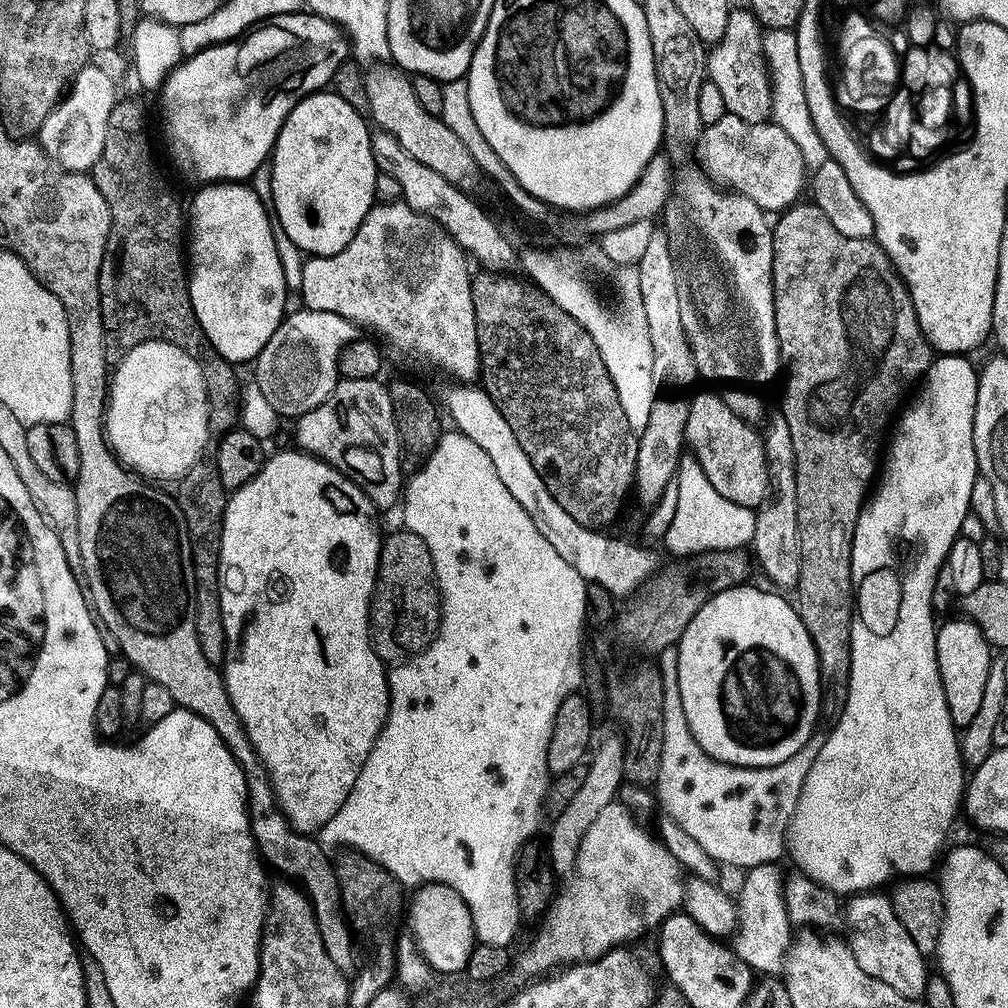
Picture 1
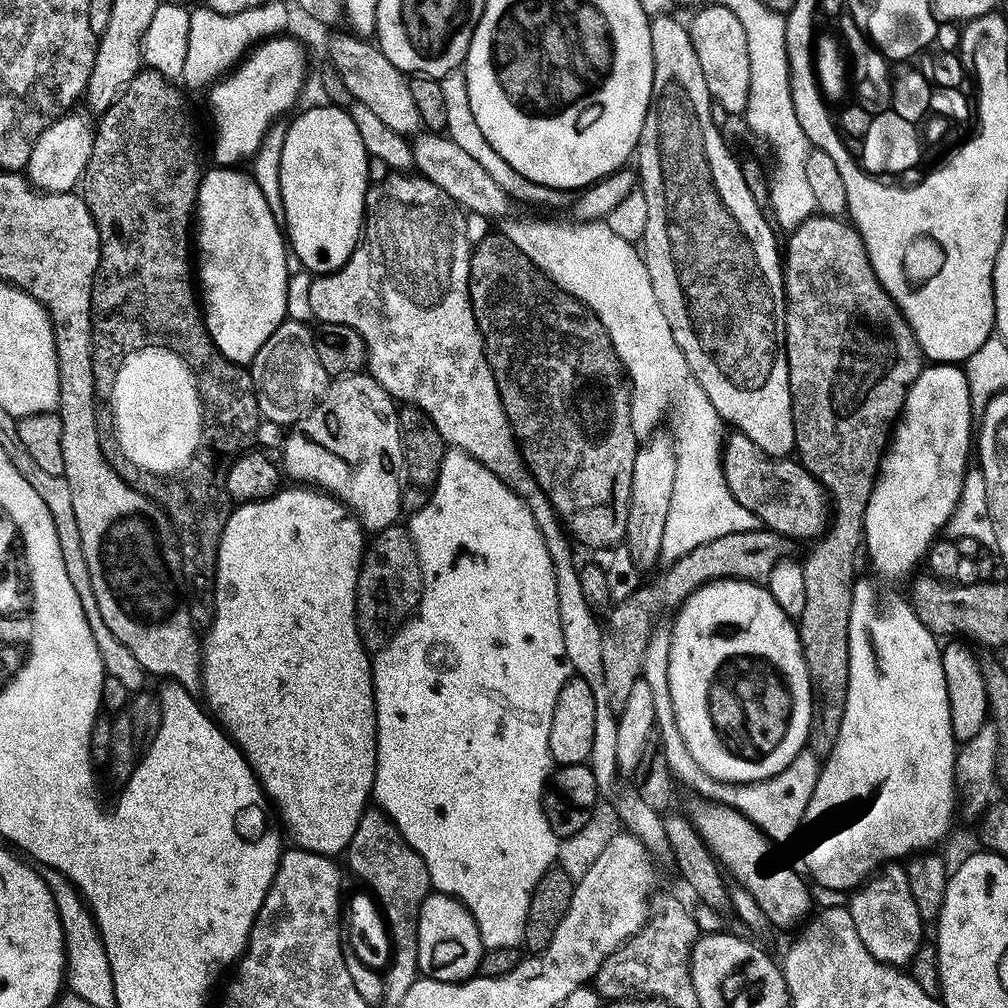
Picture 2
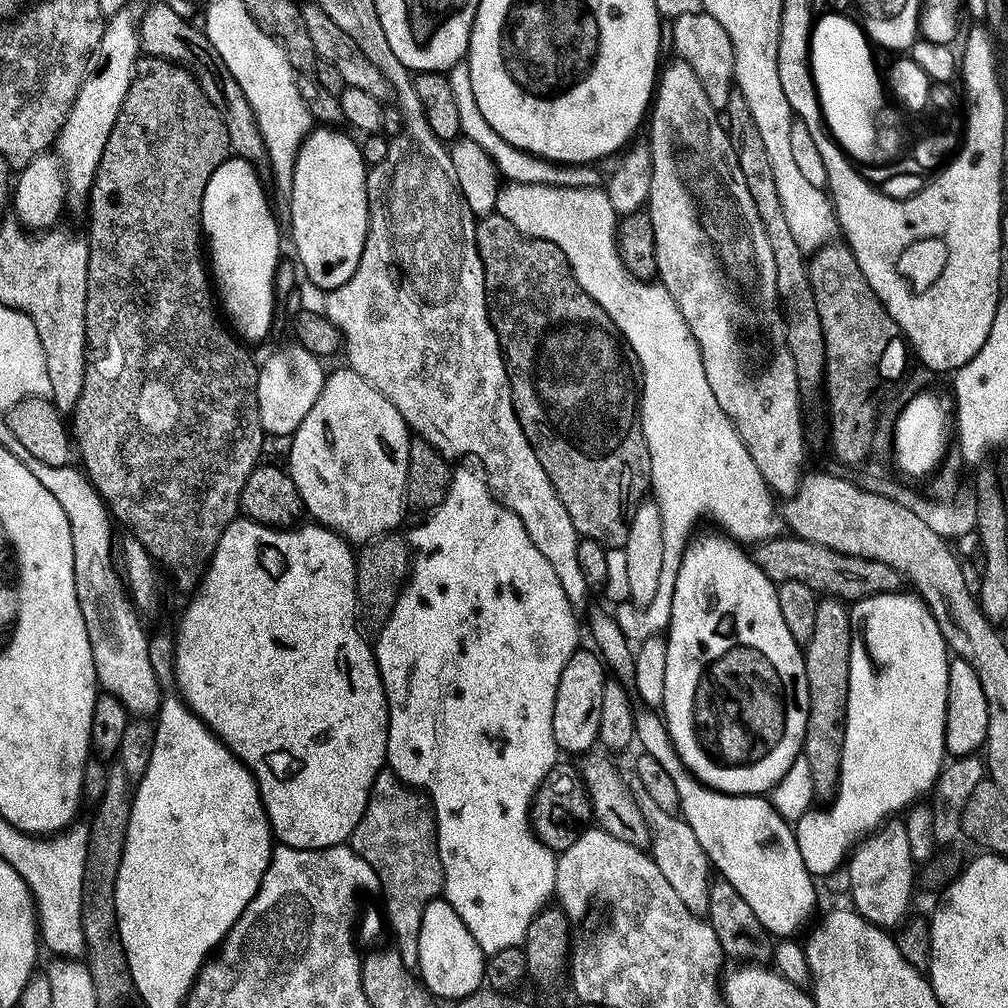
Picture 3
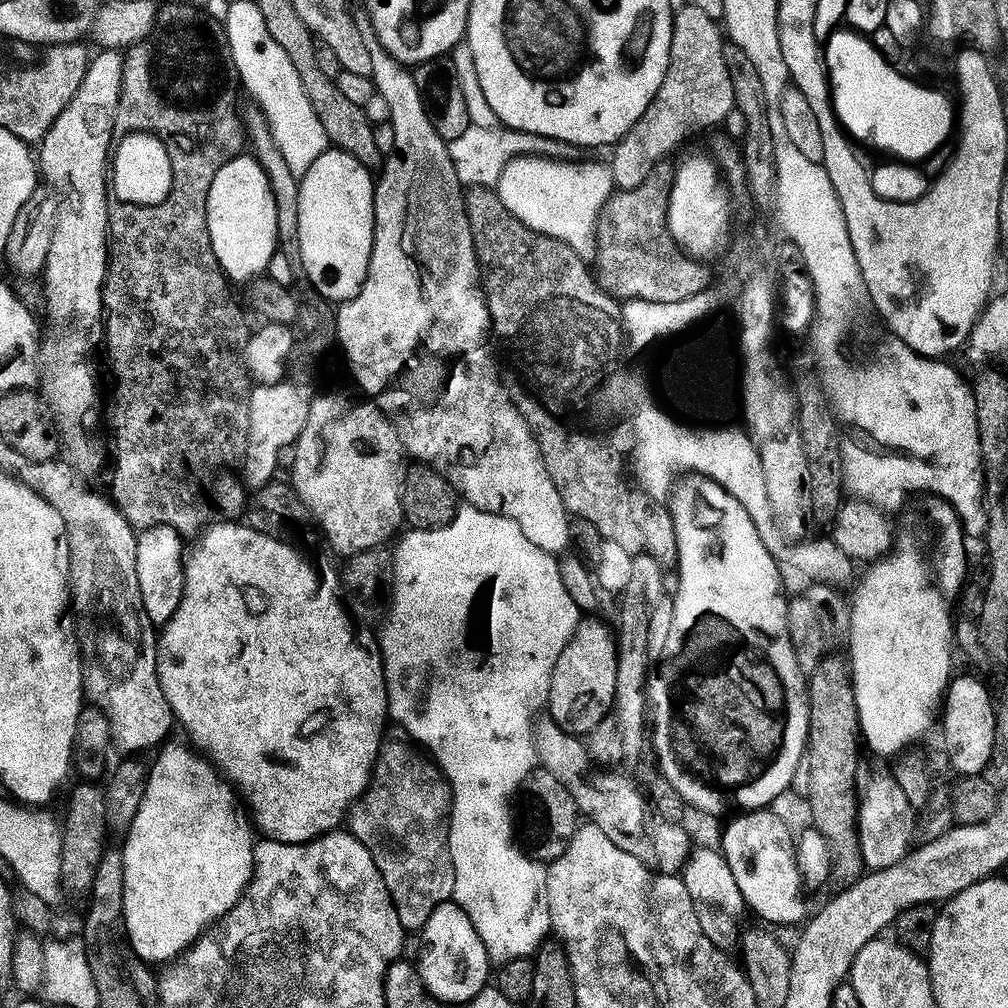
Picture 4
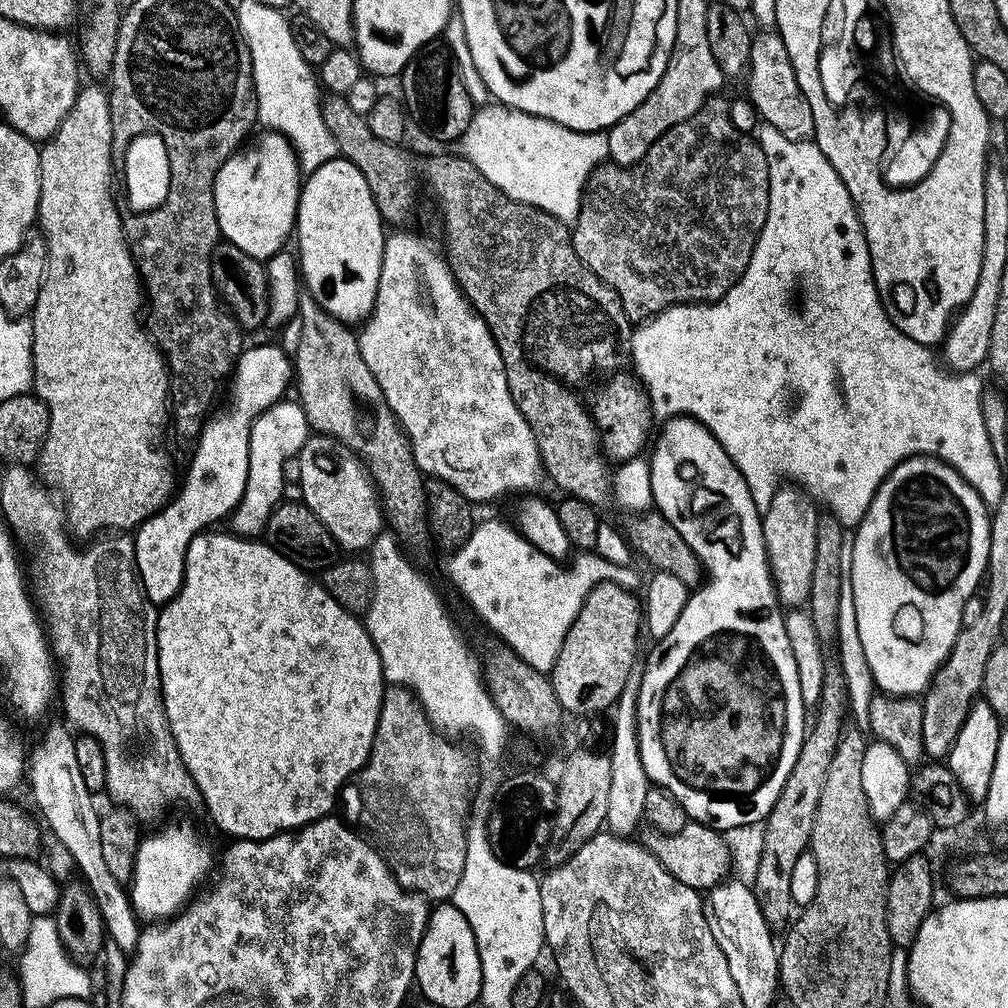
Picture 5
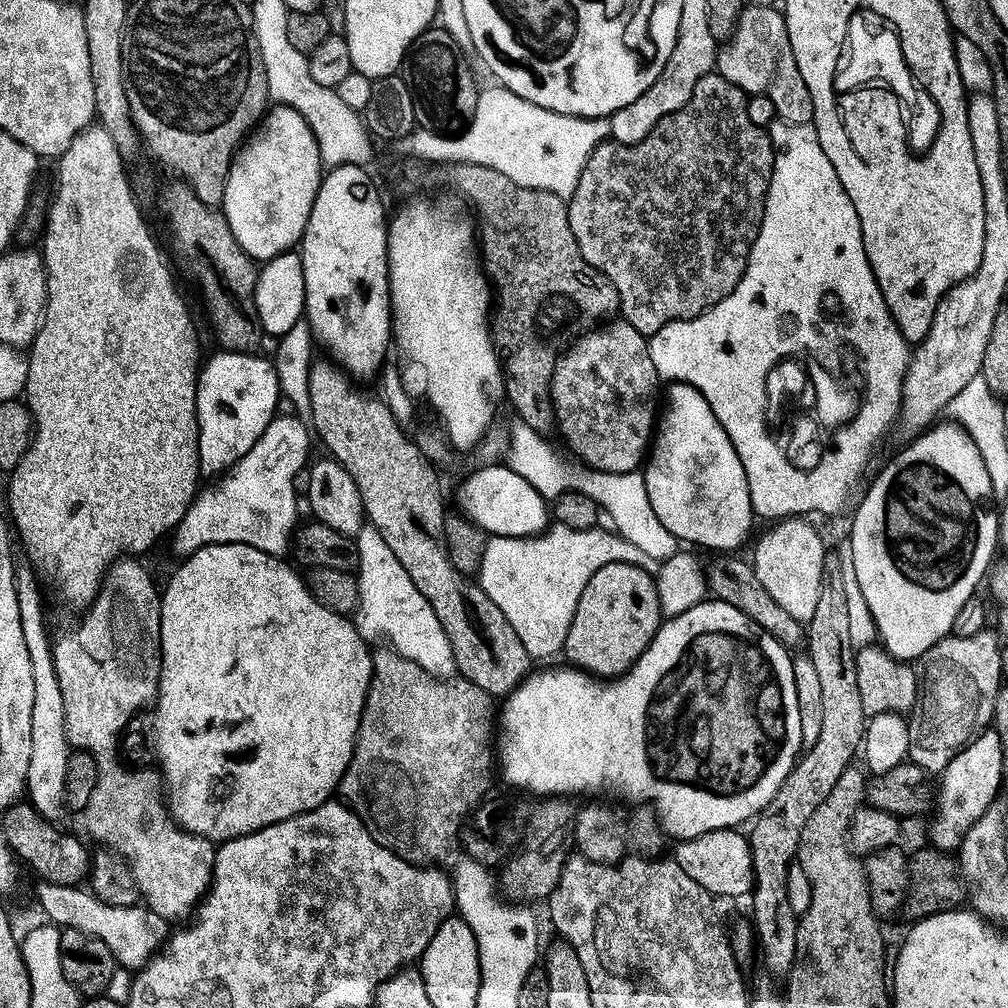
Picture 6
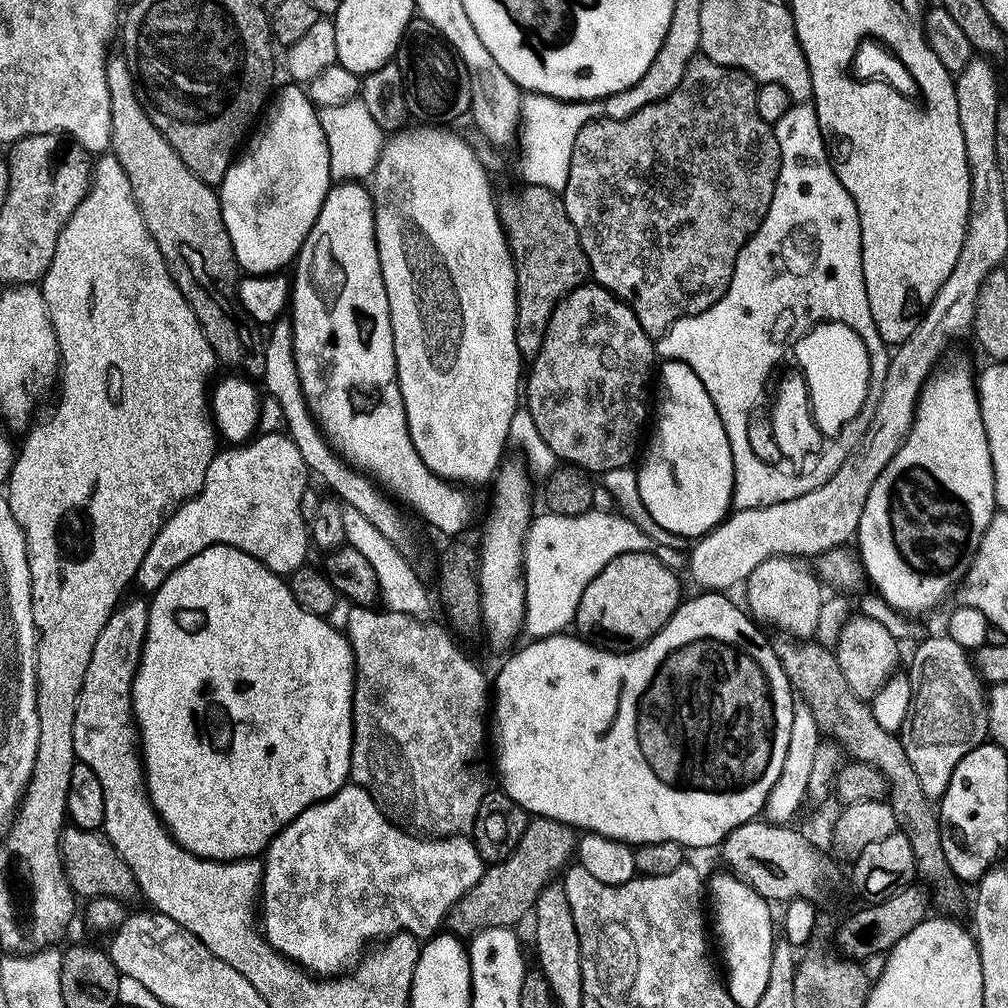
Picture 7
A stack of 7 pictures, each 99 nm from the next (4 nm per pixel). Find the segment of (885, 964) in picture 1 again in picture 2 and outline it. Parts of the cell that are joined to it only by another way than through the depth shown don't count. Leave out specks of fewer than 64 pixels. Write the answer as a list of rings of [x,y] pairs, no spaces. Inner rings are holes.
[[[898,862],[885,864],[851,896],[853,897],[848,902],[848,909],[854,921],[854,928],[866,950],[870,950],[870,954],[884,964],[899,968],[909,965],[923,943],[924,921],[918,914],[918,906],[915,905],[910,892],[907,869]]]

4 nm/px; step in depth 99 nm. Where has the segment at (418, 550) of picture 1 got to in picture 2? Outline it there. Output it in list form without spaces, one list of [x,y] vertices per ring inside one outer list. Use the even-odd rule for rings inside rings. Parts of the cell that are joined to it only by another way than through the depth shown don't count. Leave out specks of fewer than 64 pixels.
[[[393,526],[375,533],[364,549],[356,587],[356,625],[365,648],[387,648],[392,635],[415,613],[423,593],[422,566],[418,562],[418,550],[407,527]]]

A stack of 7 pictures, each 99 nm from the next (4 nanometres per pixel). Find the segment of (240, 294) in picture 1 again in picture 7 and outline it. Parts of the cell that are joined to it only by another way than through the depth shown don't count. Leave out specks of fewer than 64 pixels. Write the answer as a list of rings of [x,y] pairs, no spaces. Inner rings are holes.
[[[288,82],[278,92],[271,97],[263,113],[264,125],[261,128],[259,125],[251,133],[246,147],[233,159],[224,181],[218,186],[222,218],[230,234],[237,265],[245,273],[254,276],[279,273],[301,255],[322,210],[322,202],[328,197],[328,190],[334,183],[330,174],[330,150],[326,146],[326,134],[322,134],[318,108],[299,83]]]

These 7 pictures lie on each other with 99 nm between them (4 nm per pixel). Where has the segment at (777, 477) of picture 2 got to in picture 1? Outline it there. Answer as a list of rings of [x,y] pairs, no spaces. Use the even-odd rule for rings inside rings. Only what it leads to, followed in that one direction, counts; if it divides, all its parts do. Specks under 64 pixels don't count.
[[[700,392],[691,397],[684,438],[691,455],[702,466],[710,486],[730,502],[743,508],[760,508],[774,488],[770,465],[764,452],[761,433],[755,432],[749,421],[738,418],[730,406],[726,406],[723,395]]]

